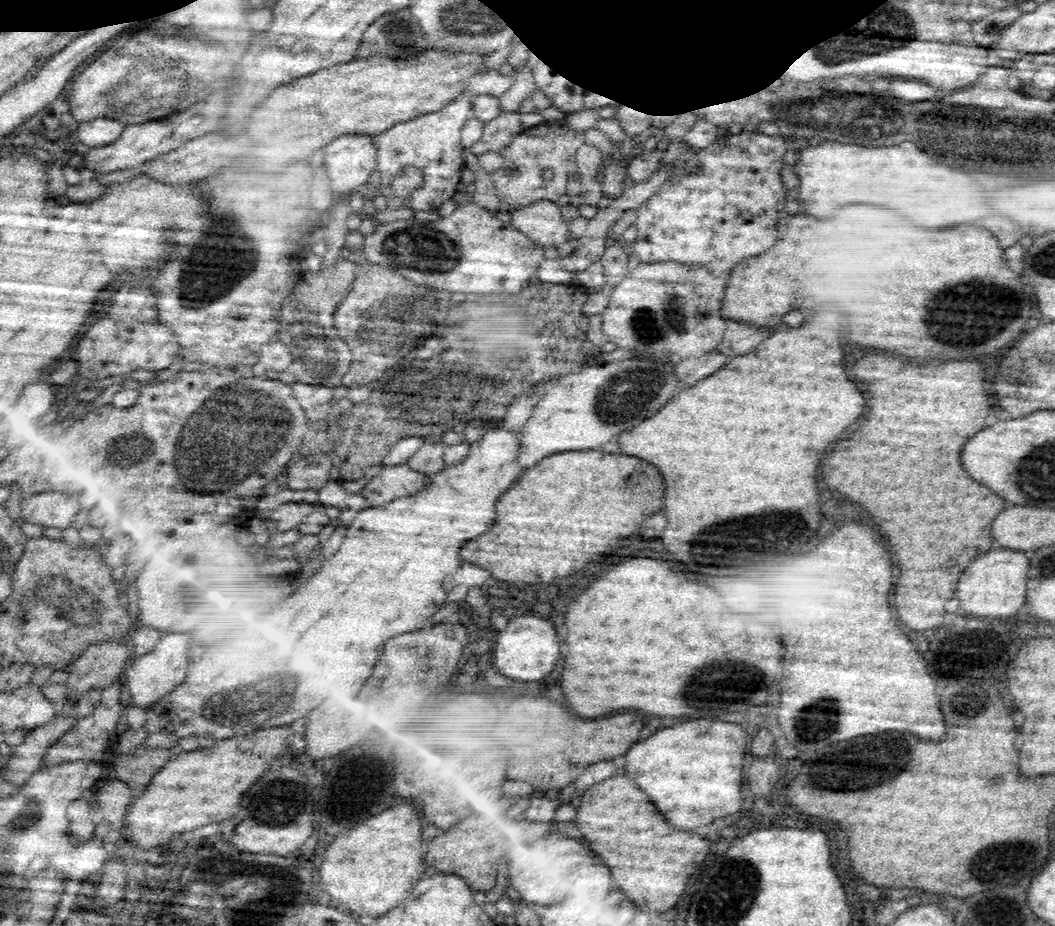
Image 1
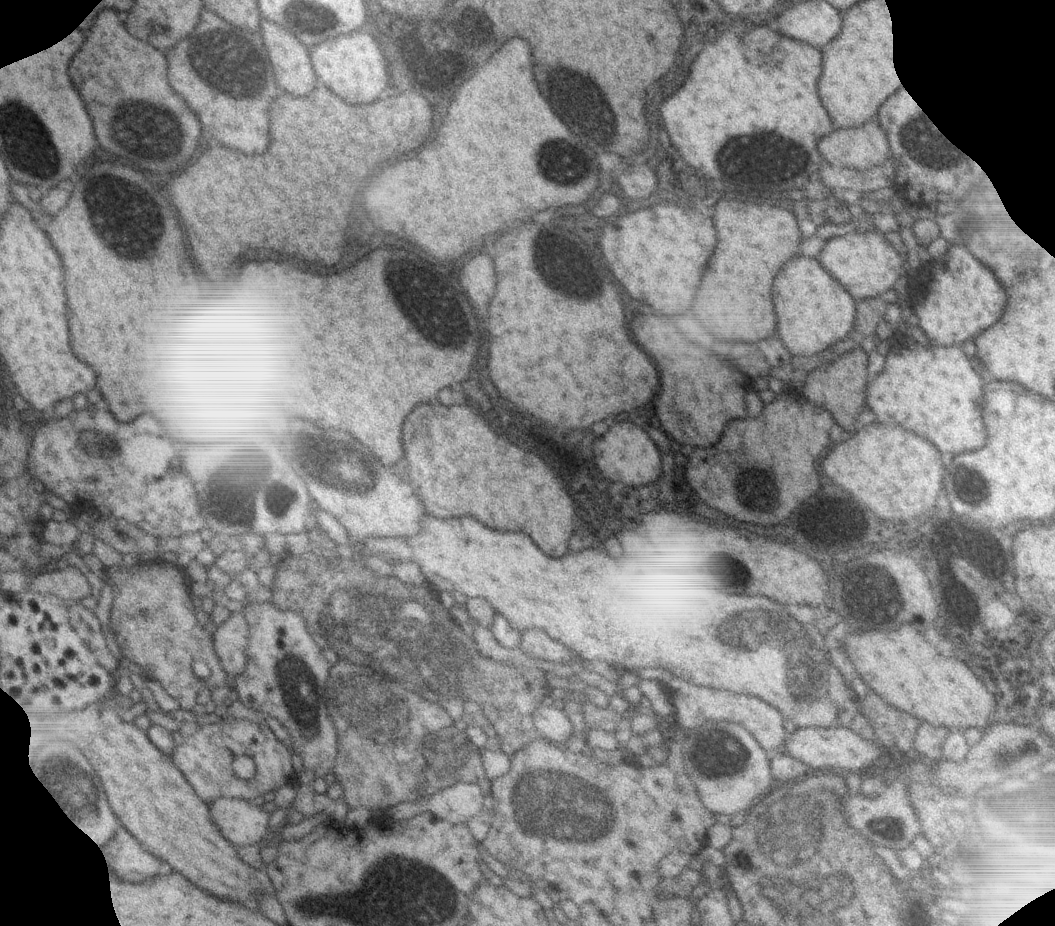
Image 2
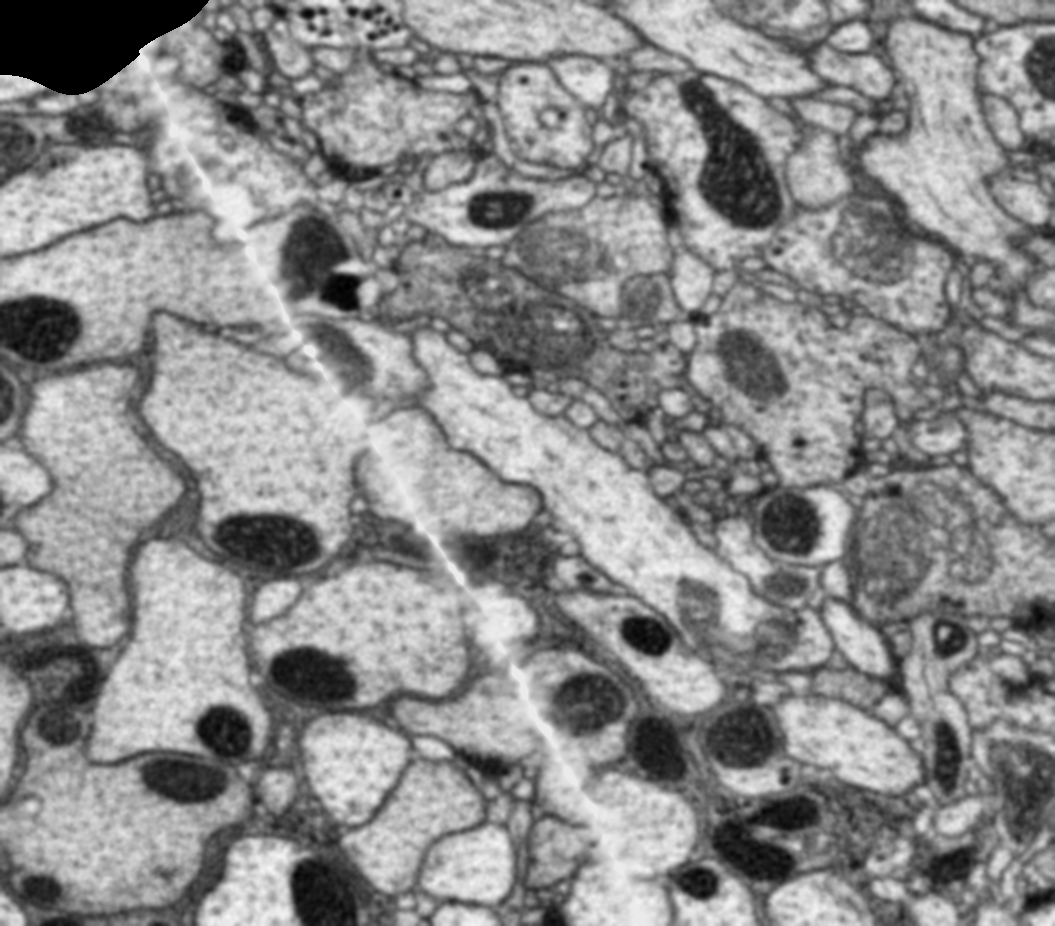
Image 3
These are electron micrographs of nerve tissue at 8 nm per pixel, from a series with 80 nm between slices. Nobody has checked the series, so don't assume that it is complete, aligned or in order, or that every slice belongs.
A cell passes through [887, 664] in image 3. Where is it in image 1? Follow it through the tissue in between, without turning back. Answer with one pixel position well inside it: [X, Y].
[150, 677]

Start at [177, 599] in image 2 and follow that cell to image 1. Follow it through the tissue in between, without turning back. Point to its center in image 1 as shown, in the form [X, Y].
[519, 182]

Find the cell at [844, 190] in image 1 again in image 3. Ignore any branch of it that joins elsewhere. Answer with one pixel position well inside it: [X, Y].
[77, 187]

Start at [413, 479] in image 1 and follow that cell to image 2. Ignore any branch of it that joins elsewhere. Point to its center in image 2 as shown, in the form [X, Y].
[535, 643]

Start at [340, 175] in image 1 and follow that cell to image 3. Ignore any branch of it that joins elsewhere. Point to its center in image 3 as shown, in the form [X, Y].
[589, 81]

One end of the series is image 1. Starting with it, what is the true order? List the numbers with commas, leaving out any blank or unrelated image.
1, 2, 3

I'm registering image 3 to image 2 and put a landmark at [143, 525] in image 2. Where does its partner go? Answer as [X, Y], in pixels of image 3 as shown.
[291, 162]

